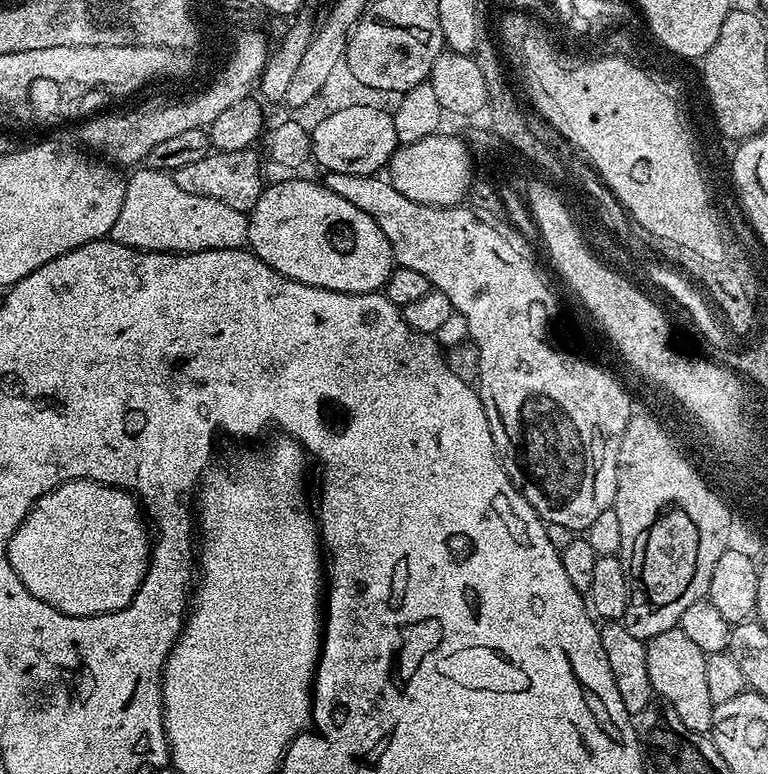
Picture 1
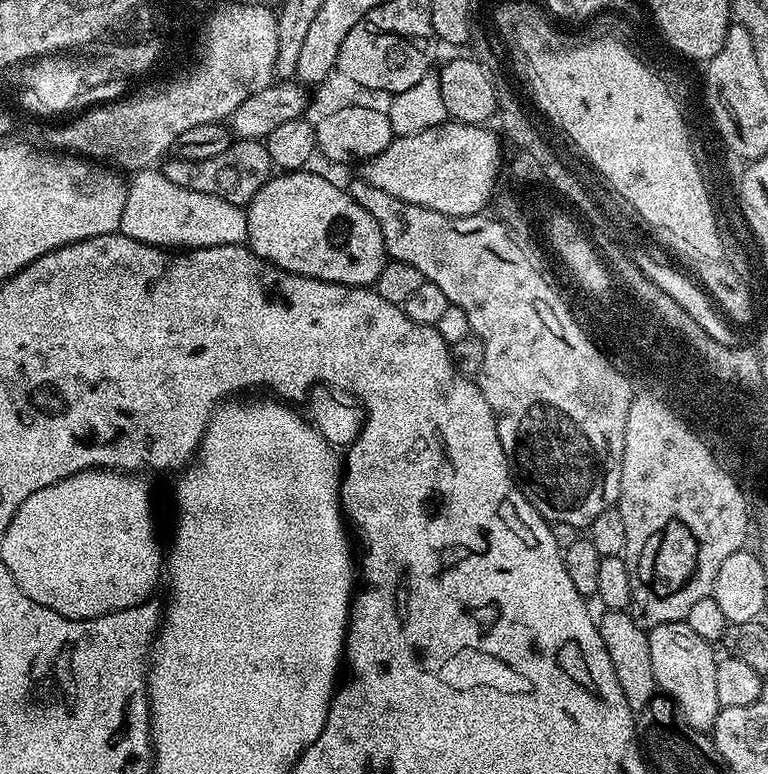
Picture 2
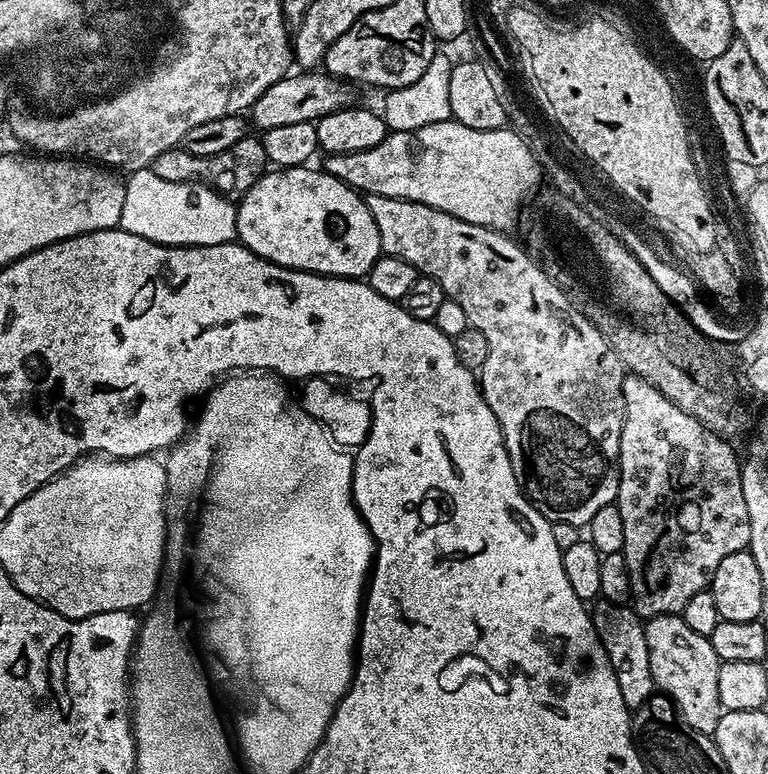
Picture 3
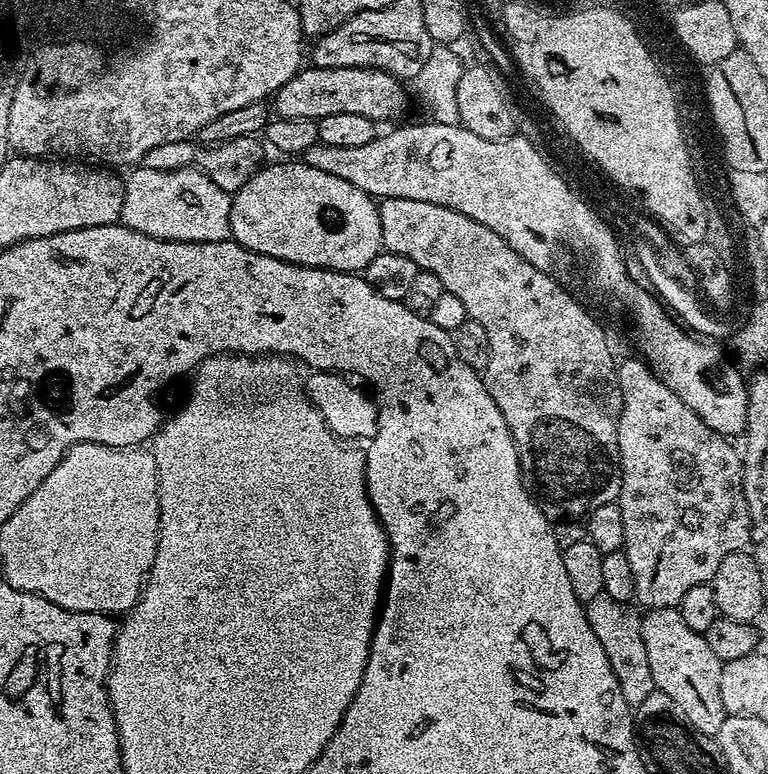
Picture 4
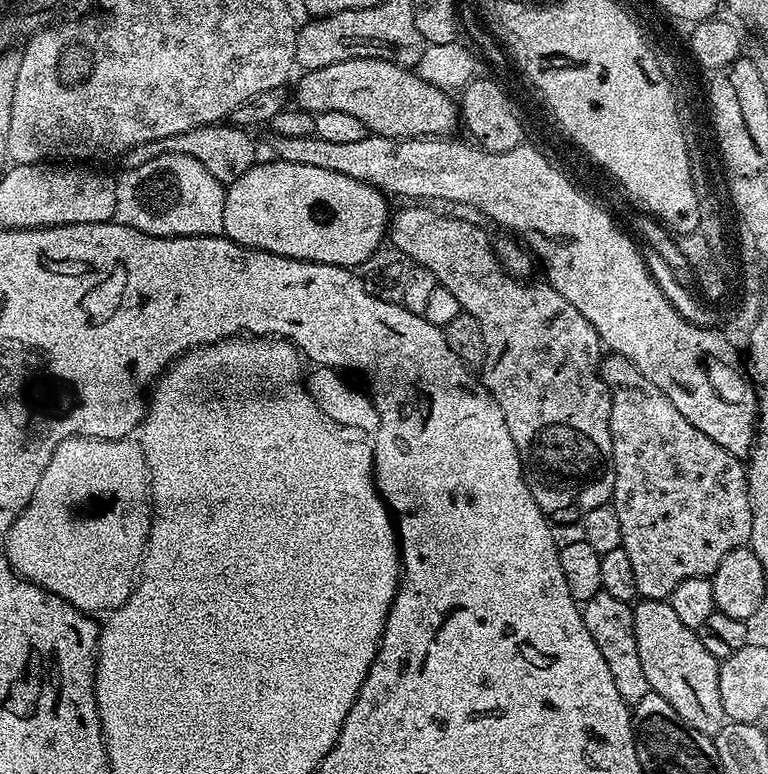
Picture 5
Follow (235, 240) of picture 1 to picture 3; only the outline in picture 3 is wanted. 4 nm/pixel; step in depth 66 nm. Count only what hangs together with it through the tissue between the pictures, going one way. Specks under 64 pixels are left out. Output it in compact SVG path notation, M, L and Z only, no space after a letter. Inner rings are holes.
M143 168L127 177L124 189L126 199L122 202L119 227L125 228L130 234L138 234L138 238L178 248L218 246L233 243L237 239L236 204L228 201L231 199L225 193L216 192L203 182L166 182L166 178L158 178L151 168Z

